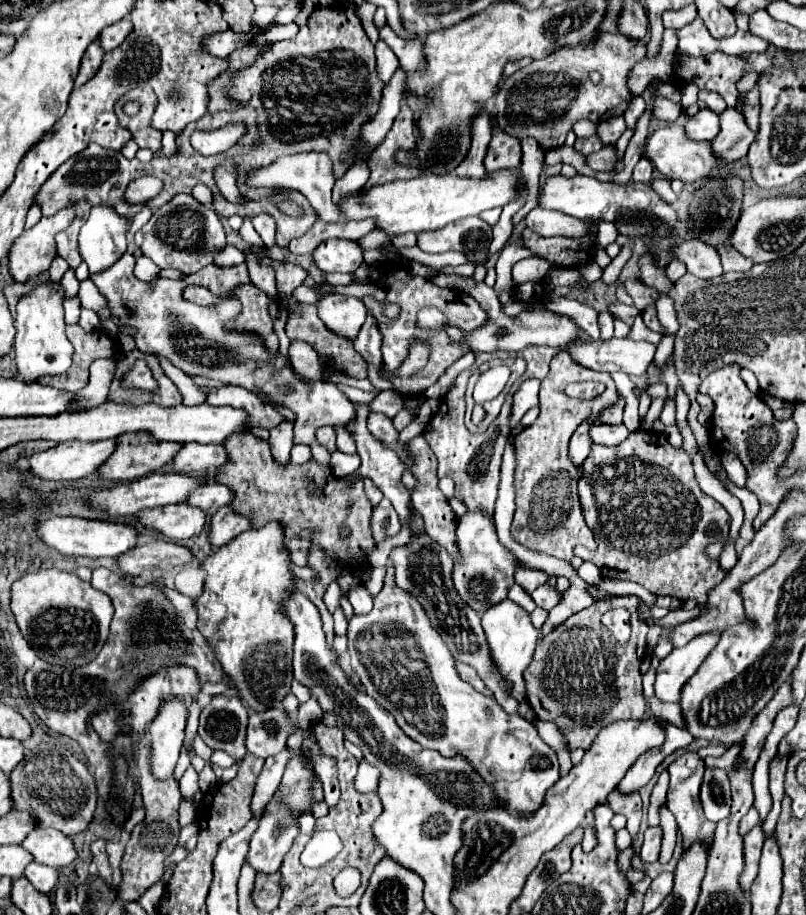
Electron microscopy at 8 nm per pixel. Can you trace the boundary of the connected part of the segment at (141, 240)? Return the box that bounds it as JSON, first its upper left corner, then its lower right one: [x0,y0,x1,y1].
[135,195,227,275]

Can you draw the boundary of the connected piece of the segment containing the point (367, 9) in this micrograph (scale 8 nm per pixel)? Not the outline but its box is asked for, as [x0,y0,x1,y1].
[357,3,379,45]

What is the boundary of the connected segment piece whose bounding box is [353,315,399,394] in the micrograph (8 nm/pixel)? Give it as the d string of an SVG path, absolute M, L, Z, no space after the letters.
M371 315L367 317L357 339L353 341L353 347L357 349L359 355L363 355L367 363L367 379L371 381L371 385L377 387L379 391L389 389L399 394L391 382L383 381L381 377L381 333L377 331L375 319Z

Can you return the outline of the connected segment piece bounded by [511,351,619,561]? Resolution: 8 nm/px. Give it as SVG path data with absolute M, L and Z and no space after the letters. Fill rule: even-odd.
M557 353L551 361L549 375L541 381L541 391L539 391L539 417L535 419L533 425L525 427L515 437L515 491L517 491L517 509L515 509L515 519L513 519L513 539L517 539L521 545L549 553L557 559L569 561L573 557L573 547L577 543L585 545L589 551L597 549L597 543L593 539L591 529L585 525L583 513L581 513L581 503L577 495L577 481L581 477L579 469L569 461L567 457L567 447L573 431L585 423L594 422L601 425L601 412L613 405L619 399L619 391L613 383L609 373L591 371L585 367L579 367L573 363L569 353ZM595 381L611 388L606 390L591 401L581 401L581 399L571 399L565 395L567 383Z

